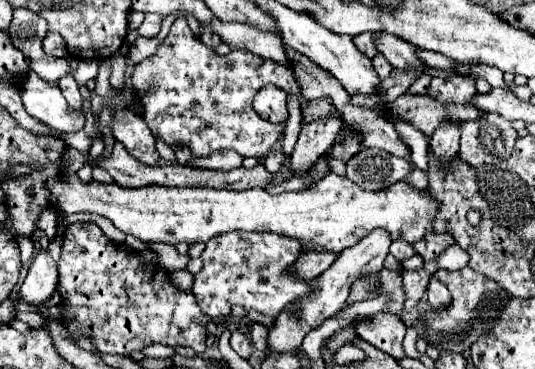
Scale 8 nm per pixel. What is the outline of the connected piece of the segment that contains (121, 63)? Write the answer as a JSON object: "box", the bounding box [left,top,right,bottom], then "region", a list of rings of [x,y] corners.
{"box":[109,54,125,92],"region":[[[115,54],[111,58],[111,76],[109,76],[109,82],[111,82],[113,90],[123,92],[123,88],[125,88],[125,56]]]}

